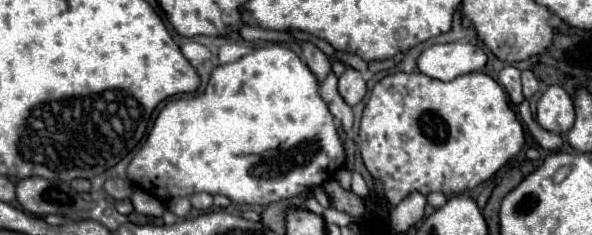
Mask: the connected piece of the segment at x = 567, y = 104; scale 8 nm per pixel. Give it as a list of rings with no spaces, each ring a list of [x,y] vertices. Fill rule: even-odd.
[[[551,85],[537,101],[537,121],[543,129],[563,133],[575,123],[573,99],[561,85]]]

